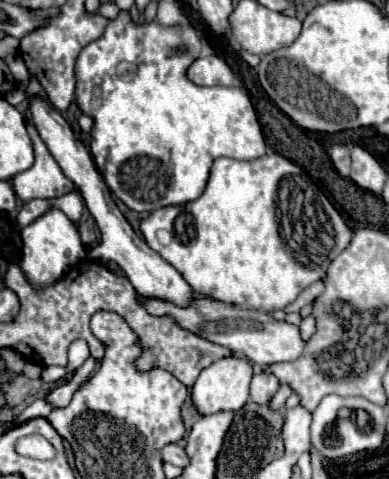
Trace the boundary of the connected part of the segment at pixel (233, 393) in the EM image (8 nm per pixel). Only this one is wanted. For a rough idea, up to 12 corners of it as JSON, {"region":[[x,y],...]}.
{"region":[[243,357],[205,367],[191,387],[199,415],[239,411],[249,399]]}

